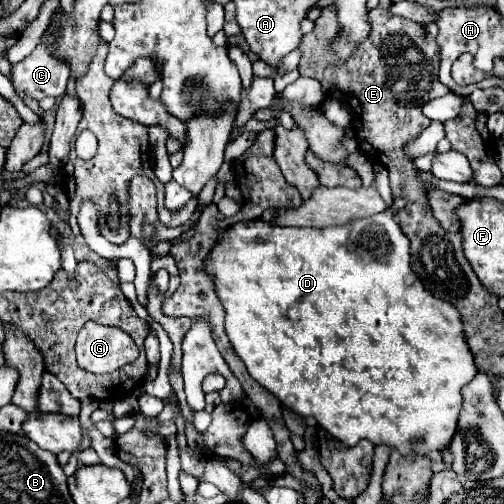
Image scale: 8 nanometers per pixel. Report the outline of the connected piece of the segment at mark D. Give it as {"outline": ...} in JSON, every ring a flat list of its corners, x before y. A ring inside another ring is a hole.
{"outline":[[390,208,376,216,350,220,348,224,338,224,332,228,280,228,262,220,236,222,220,236,206,260,206,266,216,284,216,294,226,310,226,334,232,342,232,348,244,360,248,372,292,412,304,418,312,416,332,438,346,446,356,446,358,440,366,438,374,446,386,444,388,448,398,450,402,456,428,456,432,450,442,452,450,446,458,428,458,416,462,412,462,388,472,382,478,366,466,344,460,312,456,306,434,298,412,272,410,240,394,222]]}

